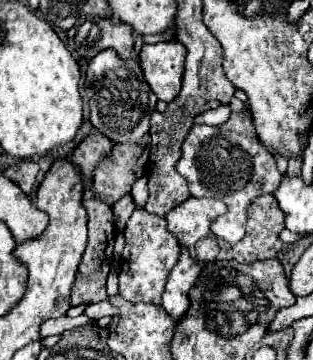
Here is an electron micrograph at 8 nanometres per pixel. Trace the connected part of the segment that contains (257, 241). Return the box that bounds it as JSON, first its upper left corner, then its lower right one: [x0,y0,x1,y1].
[222,194,286,262]

